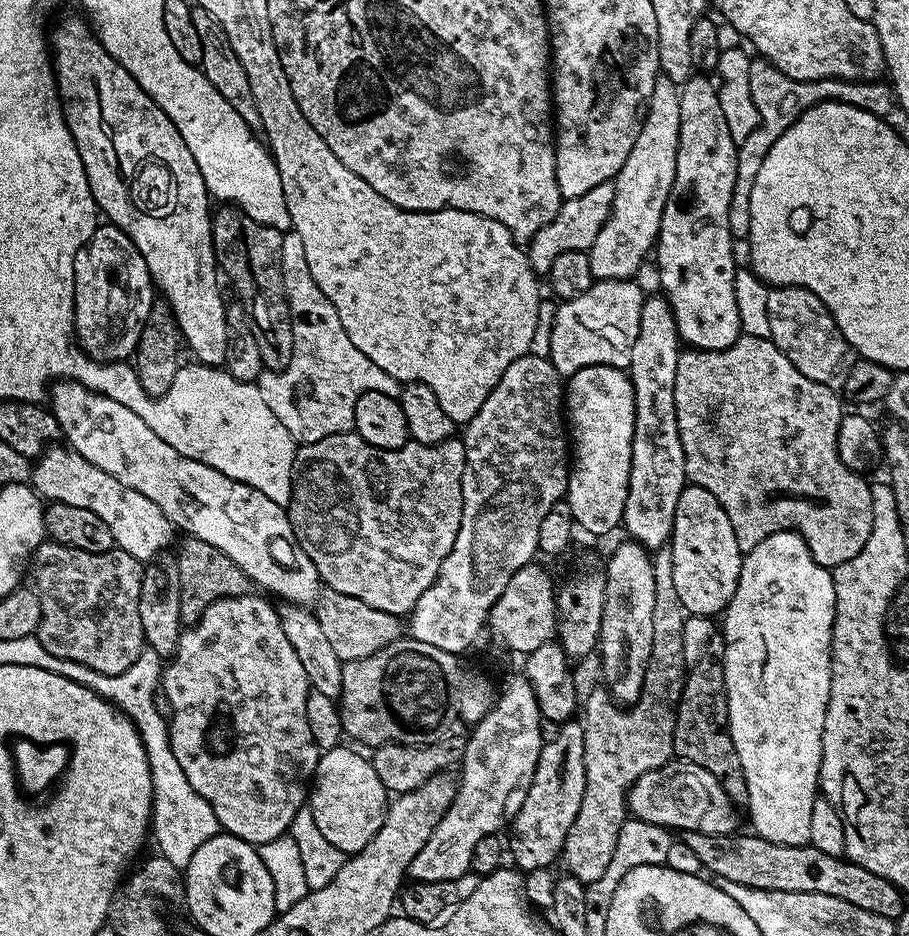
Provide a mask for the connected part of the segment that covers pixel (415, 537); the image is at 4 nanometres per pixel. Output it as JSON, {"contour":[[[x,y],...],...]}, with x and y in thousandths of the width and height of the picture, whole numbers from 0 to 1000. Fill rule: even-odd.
{"contour":[[[391,459],[363,464],[363,468],[327,478],[321,531],[315,541],[319,562],[360,627],[385,635],[411,652],[448,659],[482,618],[486,600],[504,575],[512,498],[510,471],[506,468],[485,474],[450,472],[441,479],[420,481],[407,476]]]}

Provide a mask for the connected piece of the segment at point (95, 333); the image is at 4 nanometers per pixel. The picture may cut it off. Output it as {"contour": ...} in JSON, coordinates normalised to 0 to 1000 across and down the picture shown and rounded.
{"contour":[[[111,238],[106,249],[99,254],[95,264],[88,267],[81,280],[84,294],[84,309],[81,310],[81,344],[84,353],[83,362],[87,371],[102,385],[120,387],[119,385],[136,385],[146,379],[154,364],[156,348],[167,330],[169,319],[169,300],[165,288],[161,284],[161,276],[147,263],[147,259],[133,244],[124,239]]]}

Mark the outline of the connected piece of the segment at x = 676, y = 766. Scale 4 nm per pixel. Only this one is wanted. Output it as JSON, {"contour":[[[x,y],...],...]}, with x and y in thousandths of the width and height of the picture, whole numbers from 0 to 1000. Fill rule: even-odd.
{"contour":[[[740,810],[724,823],[715,823],[711,827],[706,827],[706,831],[702,831],[702,835],[691,846],[691,865],[701,876],[719,878],[724,882],[743,887],[748,891],[755,889],[806,891],[811,888],[810,868],[812,868],[812,863],[799,848],[794,835],[790,835],[790,831],[785,831],[785,827],[781,827],[781,823],[747,810]]]}

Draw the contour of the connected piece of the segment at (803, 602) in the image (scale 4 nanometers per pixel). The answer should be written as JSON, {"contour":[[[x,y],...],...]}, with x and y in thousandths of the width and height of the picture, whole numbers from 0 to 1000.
{"contour":[[[877,568],[847,571],[818,591],[807,639],[794,655],[796,662],[796,723],[801,743],[801,783],[821,827],[826,888],[847,900],[883,907],[891,895],[891,865],[902,840],[904,780],[915,728],[915,670],[920,636],[914,610],[895,596]]]}

